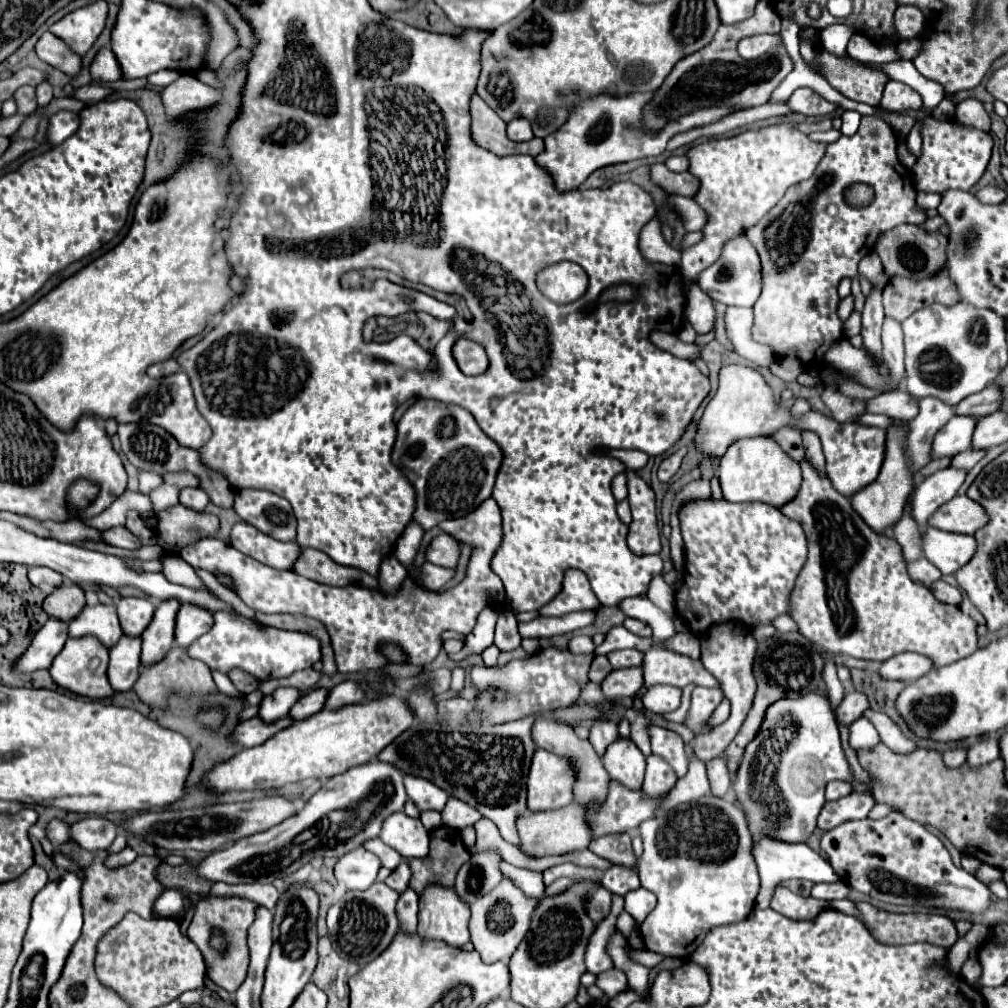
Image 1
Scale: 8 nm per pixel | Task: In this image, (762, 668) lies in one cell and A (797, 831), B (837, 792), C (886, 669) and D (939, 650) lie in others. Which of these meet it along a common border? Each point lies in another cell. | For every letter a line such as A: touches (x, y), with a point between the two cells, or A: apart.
A: touches (764, 719)
B: apart
C: apart
D: touches (810, 640)

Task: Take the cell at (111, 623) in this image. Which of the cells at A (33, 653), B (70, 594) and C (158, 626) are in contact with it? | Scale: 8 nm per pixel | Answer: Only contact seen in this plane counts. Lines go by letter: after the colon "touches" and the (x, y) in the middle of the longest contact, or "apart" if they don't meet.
A: touches (68, 629)
B: touches (77, 614)
C: apart

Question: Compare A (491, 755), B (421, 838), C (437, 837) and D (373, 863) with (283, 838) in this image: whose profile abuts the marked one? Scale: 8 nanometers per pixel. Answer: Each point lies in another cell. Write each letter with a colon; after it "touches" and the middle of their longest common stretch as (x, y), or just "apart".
A: touches (392, 766)
B: touches (386, 818)
C: apart
D: touches (349, 852)

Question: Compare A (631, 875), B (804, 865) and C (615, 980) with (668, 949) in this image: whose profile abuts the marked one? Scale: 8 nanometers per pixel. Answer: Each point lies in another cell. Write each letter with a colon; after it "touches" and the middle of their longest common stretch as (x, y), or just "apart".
A: touches (638, 875)
B: touches (757, 871)
C: apart

